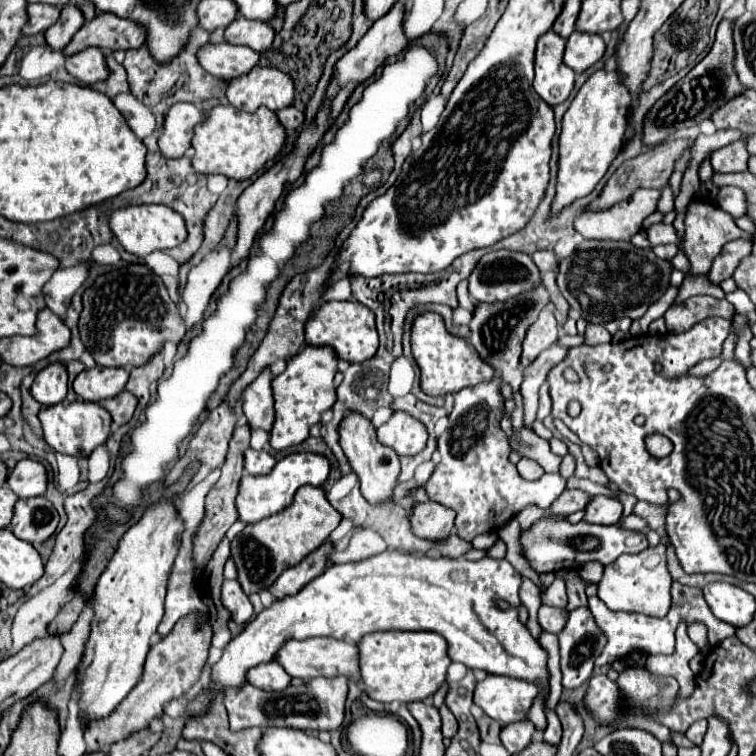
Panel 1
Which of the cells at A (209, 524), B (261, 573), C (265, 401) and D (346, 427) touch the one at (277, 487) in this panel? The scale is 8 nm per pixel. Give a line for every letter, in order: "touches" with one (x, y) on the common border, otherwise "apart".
A: touches (236, 495)
B: touches (287, 506)
C: apart
D: apart

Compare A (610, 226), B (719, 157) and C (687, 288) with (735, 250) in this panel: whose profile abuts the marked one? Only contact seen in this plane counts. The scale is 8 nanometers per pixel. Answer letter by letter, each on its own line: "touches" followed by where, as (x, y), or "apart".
A: apart
B: apart
C: touches (711, 281)

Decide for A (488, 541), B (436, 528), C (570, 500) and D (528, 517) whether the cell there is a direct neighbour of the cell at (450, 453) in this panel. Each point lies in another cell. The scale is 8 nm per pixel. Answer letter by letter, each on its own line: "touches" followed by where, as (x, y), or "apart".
A: touches (482, 533)
B: touches (446, 506)
C: touches (556, 499)
D: touches (532, 504)

